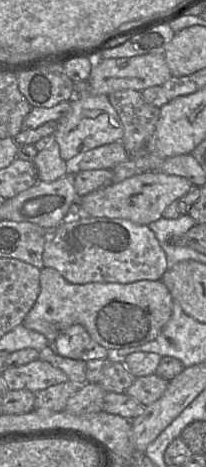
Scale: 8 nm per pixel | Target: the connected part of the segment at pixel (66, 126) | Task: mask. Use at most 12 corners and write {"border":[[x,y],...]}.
{"border":[[75,95],[54,133],[62,159],[121,142],[107,95]]}

